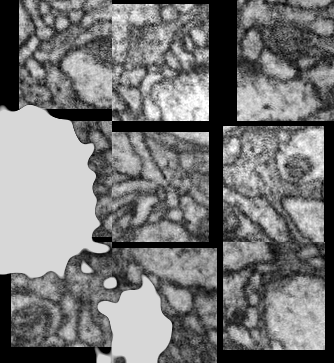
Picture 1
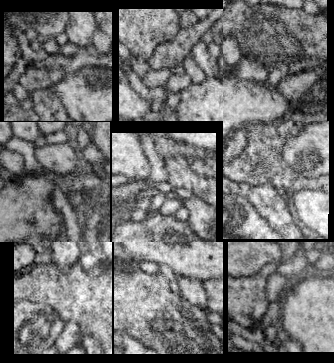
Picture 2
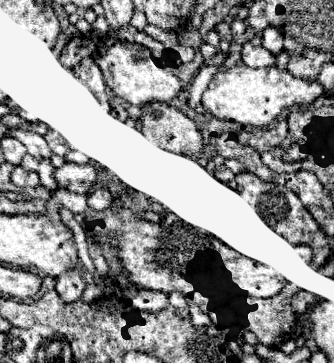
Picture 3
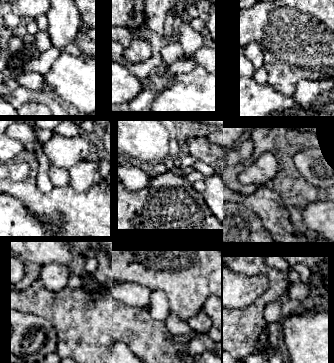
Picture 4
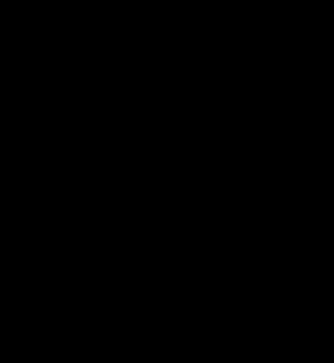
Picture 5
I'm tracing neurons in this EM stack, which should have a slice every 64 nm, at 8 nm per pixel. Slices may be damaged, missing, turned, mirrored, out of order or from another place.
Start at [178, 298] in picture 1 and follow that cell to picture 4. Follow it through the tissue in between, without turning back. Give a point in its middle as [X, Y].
[199, 322]

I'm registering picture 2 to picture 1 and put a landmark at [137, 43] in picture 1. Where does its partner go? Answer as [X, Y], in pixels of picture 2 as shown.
[158, 47]

